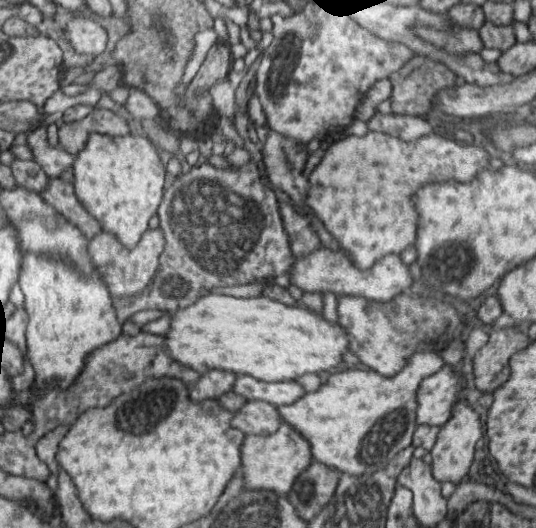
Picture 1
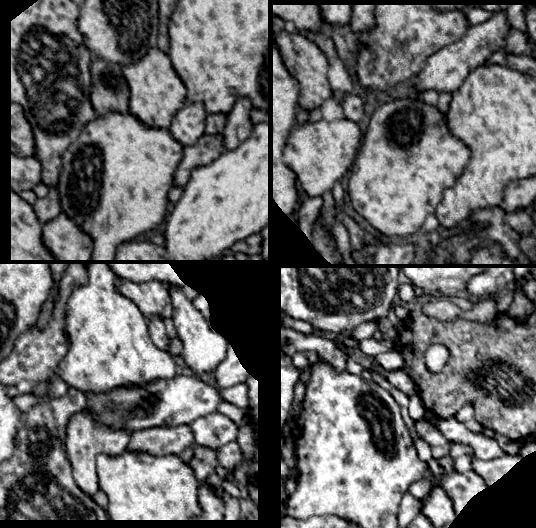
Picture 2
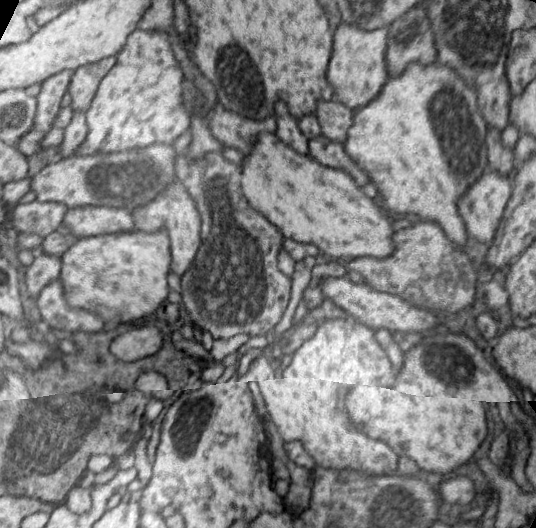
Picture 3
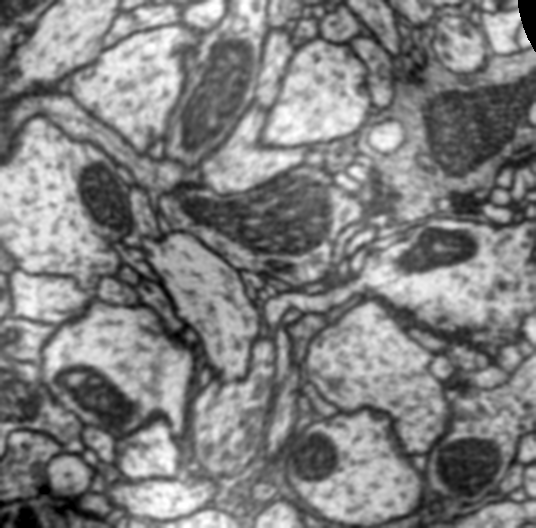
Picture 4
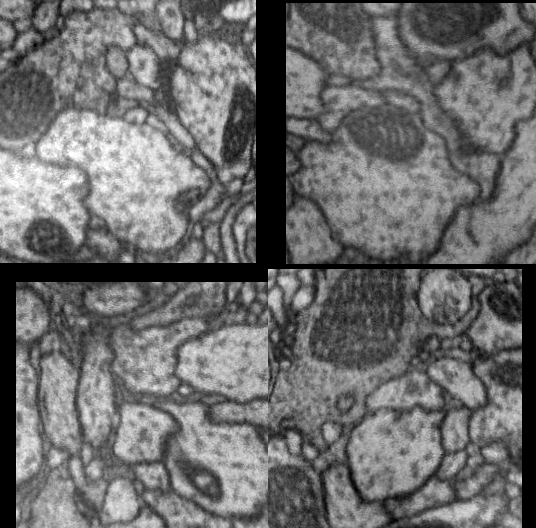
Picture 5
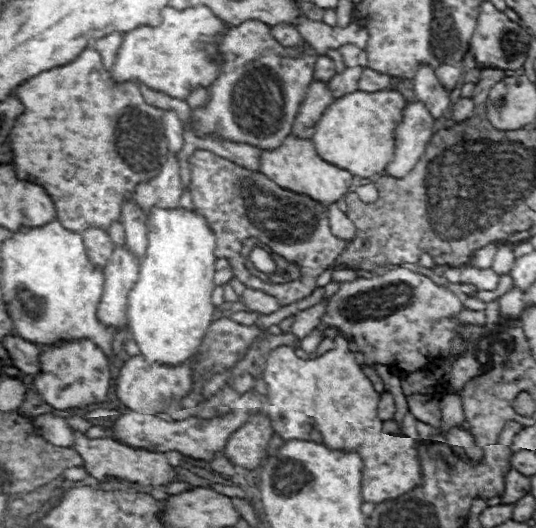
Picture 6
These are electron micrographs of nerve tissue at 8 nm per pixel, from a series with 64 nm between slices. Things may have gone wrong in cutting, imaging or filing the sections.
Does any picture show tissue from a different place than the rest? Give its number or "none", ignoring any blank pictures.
none

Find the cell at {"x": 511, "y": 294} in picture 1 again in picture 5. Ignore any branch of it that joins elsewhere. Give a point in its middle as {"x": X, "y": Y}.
{"x": 23, "y": 318}

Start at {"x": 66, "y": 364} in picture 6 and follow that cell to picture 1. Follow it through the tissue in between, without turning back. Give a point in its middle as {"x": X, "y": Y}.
{"x": 438, "y": 393}

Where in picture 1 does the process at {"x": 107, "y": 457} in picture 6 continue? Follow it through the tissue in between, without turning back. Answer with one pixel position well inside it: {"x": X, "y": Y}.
{"x": 492, "y": 360}

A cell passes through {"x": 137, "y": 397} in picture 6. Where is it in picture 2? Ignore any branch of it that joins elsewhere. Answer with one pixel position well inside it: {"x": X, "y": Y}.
{"x": 407, "y": 28}

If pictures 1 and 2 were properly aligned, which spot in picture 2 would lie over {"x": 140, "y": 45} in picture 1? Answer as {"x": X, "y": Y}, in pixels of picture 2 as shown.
{"x": 517, "y": 358}

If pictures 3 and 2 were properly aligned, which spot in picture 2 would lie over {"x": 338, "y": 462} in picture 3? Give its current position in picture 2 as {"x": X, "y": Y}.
{"x": 485, "y": 209}

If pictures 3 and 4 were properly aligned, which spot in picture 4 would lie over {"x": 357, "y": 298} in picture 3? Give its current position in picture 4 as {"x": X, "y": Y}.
{"x": 285, "y": 355}

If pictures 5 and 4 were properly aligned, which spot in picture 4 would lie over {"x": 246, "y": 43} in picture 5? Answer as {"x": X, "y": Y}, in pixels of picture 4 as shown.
{"x": 510, "y": 230}

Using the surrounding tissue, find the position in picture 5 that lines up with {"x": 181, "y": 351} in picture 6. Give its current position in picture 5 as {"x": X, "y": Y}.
{"x": 187, "y": 348}

